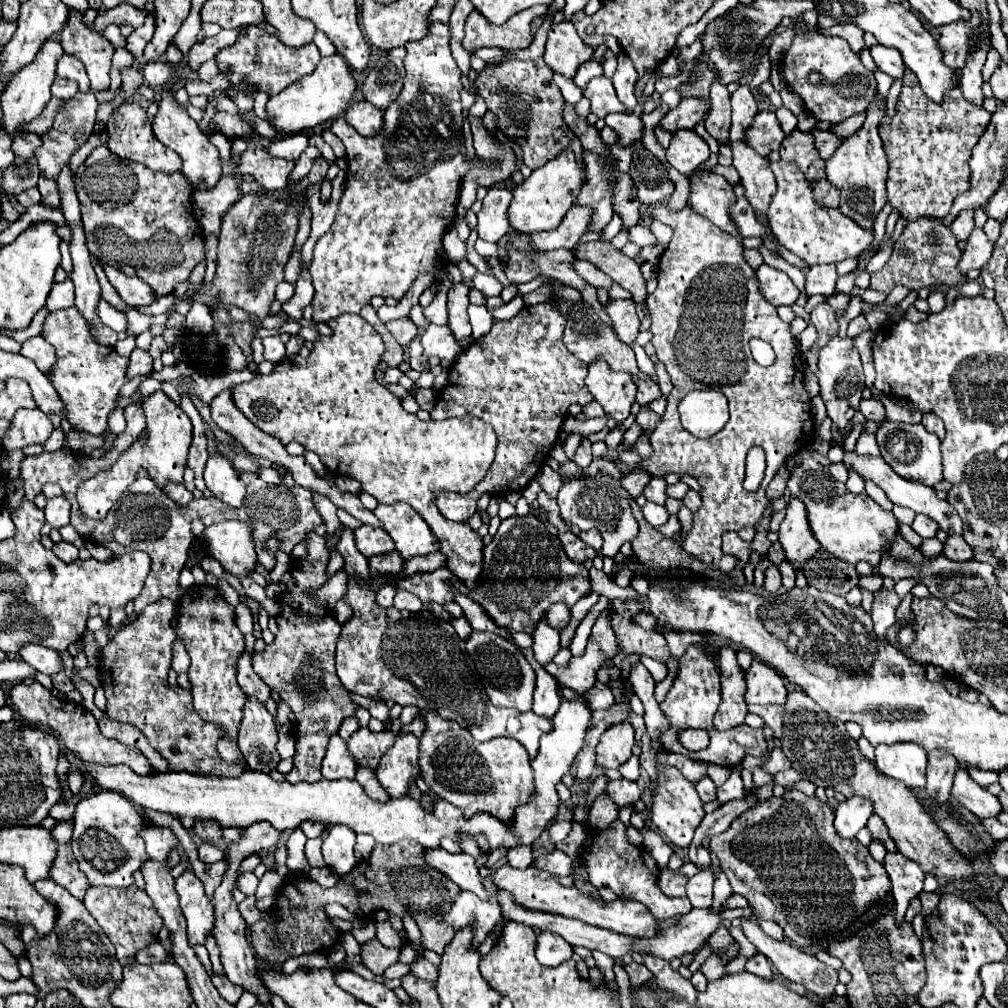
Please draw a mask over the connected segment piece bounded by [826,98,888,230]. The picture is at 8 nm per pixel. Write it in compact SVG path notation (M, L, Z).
M874 98L870 108L866 110L866 122L864 126L850 138L846 138L836 154L826 162L826 178L842 190L840 194L840 212L852 218L860 228L870 230L874 224L874 218L886 204L886 172L888 172L888 160L886 152L882 148L882 140L878 136L878 124L886 116L886 112L880 106L880 98Z

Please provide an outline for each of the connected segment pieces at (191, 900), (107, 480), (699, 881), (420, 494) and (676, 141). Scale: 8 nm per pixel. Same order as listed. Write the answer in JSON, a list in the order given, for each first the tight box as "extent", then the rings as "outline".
[{"extent":[176,870,214,946],"outline":[[[184,870],[180,878],[176,878],[176,892],[180,898],[182,914],[188,922],[188,940],[190,946],[204,944],[204,938],[214,928],[214,908],[206,898],[202,882],[194,872]]]},{"extent":[76,390,192,520],"outline":[[[162,390],[154,392],[152,396],[148,396],[142,402],[142,408],[146,412],[146,422],[148,422],[148,442],[146,444],[132,444],[119,460],[114,464],[114,468],[106,470],[106,472],[98,472],[96,476],[92,476],[90,480],[86,480],[84,484],[80,484],[76,498],[78,498],[78,506],[80,512],[88,518],[94,520],[102,520],[106,518],[108,510],[112,508],[112,504],[120,498],[124,490],[134,482],[138,468],[146,468],[148,476],[162,488],[168,480],[172,482],[182,482],[182,474],[186,468],[186,458],[188,458],[188,448],[192,442],[192,422],[186,416],[184,410],[180,410],[180,406],[170,400]]]},{"extent":[686,868,714,908],"outline":[[[710,868],[698,872],[688,880],[686,896],[690,898],[694,908],[708,908],[712,904],[712,882],[714,882],[714,876]]]},{"extent":[232,314,496,588],"outline":[[[358,314],[338,316],[328,322],[332,328],[330,336],[318,336],[314,348],[306,358],[300,354],[290,356],[274,366],[268,376],[256,376],[250,382],[238,384],[232,388],[232,396],[238,408],[242,408],[244,416],[256,424],[262,432],[278,438],[284,446],[290,442],[300,442],[306,450],[318,454],[322,464],[330,470],[330,474],[350,476],[362,484],[362,492],[374,496],[380,504],[406,502],[410,504],[424,520],[430,524],[434,536],[438,536],[440,552],[446,556],[446,568],[454,572],[454,576],[466,584],[466,588],[474,588],[482,578],[482,550],[484,542],[468,524],[446,520],[436,504],[434,496],[442,490],[450,492],[470,492],[488,472],[494,452],[496,452],[496,436],[490,424],[480,418],[446,418],[442,422],[422,422],[416,414],[410,414],[402,408],[400,398],[396,398],[386,386],[378,384],[374,372],[386,352],[382,338],[374,328]]]},{"extent":[666,128,710,176],"outline":[[[686,128],[676,130],[672,134],[670,146],[666,148],[666,160],[684,176],[690,176],[702,162],[708,160],[708,156],[710,148],[704,138],[698,136],[694,130]]]}]

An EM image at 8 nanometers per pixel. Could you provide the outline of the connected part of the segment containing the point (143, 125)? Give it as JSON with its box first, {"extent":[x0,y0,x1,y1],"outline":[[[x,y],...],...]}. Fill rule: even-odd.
{"extent":[108,102,182,172],"outline":[[[124,102],[108,120],[108,148],[120,158],[128,158],[140,164],[146,164],[154,172],[180,172],[182,160],[178,154],[168,154],[168,148],[162,146],[162,142],[152,134],[150,120],[144,112],[144,108],[136,102]]]}

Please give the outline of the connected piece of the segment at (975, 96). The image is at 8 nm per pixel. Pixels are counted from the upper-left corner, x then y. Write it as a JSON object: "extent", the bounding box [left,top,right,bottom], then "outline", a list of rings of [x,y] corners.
{"extent":[960,40,990,106],"outline":[[[986,40],[982,42],[974,42],[974,46],[978,46],[980,50],[972,52],[970,54],[970,60],[966,64],[966,68],[962,68],[962,82],[960,82],[960,90],[964,94],[964,98],[976,106],[982,106],[982,100],[984,100],[984,94],[980,90],[982,86],[982,66],[986,62],[986,52],[990,48],[990,44]]]}

